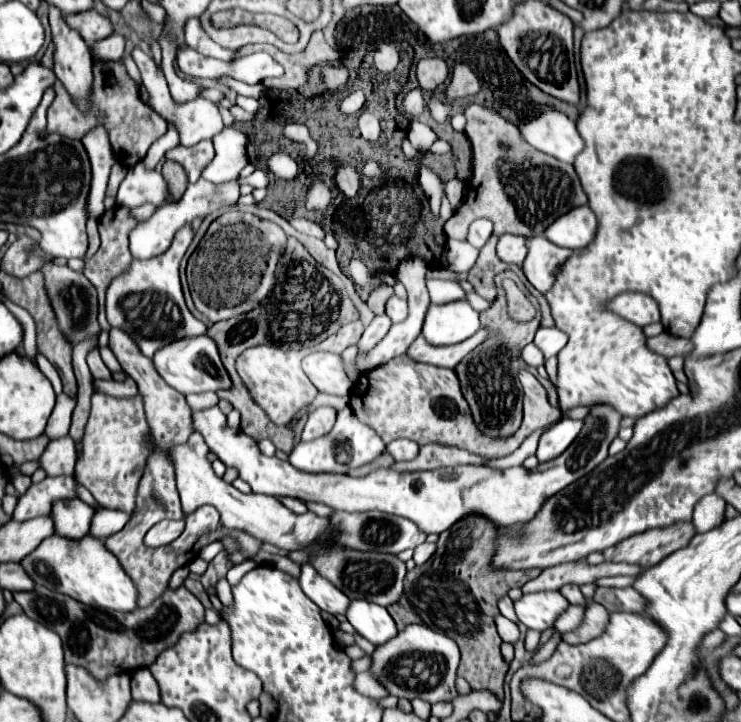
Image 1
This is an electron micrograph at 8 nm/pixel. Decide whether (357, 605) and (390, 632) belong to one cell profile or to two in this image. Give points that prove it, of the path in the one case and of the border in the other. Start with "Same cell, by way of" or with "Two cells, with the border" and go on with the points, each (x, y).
Same cell, by way of (380, 635)

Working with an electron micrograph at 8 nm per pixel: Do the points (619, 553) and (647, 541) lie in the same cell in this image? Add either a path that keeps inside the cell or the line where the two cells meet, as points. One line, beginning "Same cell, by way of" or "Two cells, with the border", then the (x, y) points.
Same cell, by way of (638, 548)

